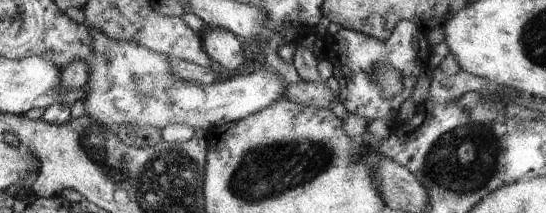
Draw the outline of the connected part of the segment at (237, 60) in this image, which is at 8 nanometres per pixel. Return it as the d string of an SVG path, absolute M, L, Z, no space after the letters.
M220 27L207 28L200 32L206 54L219 66L236 70L244 62L241 40L229 30Z

